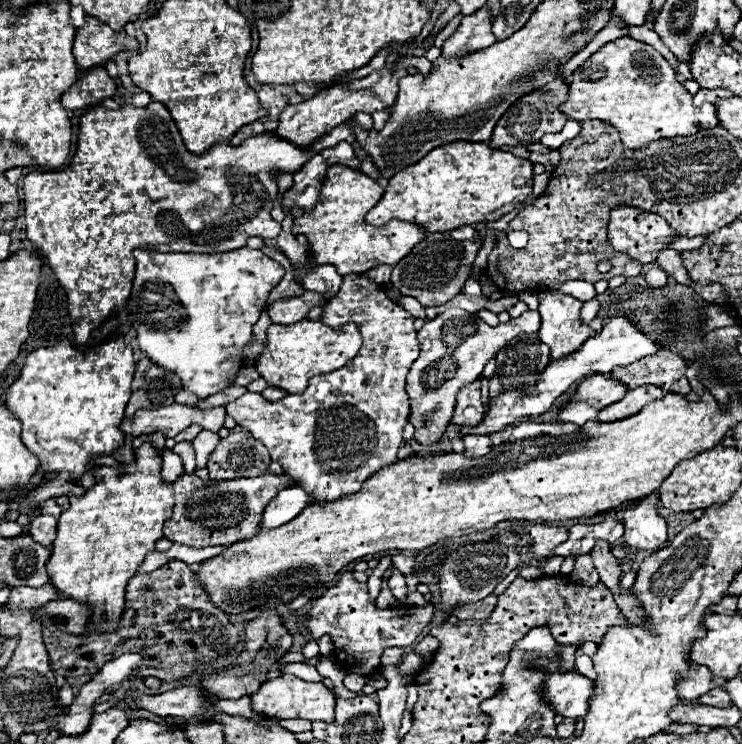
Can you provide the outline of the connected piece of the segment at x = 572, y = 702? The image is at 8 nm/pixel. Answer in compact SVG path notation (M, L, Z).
M554 672L546 680L546 696L550 696L556 712L566 718L584 718L594 690L594 680L578 672Z

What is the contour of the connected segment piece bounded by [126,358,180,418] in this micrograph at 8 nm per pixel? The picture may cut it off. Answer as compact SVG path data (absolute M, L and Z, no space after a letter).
M142 358L136 366L136 374L132 380L132 396L126 406L126 418L134 416L142 408L152 410L172 404L178 390L178 376L158 368L148 358Z

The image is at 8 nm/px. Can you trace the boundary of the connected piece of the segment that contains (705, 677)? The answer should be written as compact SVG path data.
M690 664L690 674L686 680L678 682L678 692L680 692L682 700L694 700L694 698L700 698L702 694L706 694L708 690L724 686L724 684L726 684L726 680L710 676L708 668Z

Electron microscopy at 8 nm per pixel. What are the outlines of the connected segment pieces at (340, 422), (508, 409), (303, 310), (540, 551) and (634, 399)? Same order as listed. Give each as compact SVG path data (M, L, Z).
M362 274L344 276L336 296L324 304L322 322L332 328L346 322L354 322L358 326L362 346L346 366L330 374L314 376L302 394L288 394L278 402L270 402L262 394L246 392L226 406L228 416L232 416L240 426L248 428L250 434L268 448L270 458L282 466L284 474L290 476L296 486L314 498L314 504L328 504L358 492L368 476L398 460L396 452L402 444L402 430L410 414L410 400L404 384L410 366L418 358L418 340L412 326L414 318L402 306L392 302L382 286Z
M618 312L612 318L608 318L602 332L592 336L590 340L586 340L586 344L582 344L582 348L574 356L568 356L562 360L552 360L546 366L544 374L540 376L540 380L536 382L534 388L528 388L526 392L508 390L502 396L498 396L496 400L492 400L488 414L482 420L482 424L478 424L474 428L462 428L462 436L464 434L490 434L490 432L502 430L506 424L516 424L520 418L544 414L554 404L554 400L570 388L570 384L582 380L584 376L596 374L596 372L608 374L616 366L628 366L628 364L632 364L644 356L656 354L658 350L662 350L662 346L658 342L650 340L650 336L630 316L626 316L624 312Z
M304 290L302 296L292 296L292 298L276 300L274 304L270 304L268 314L270 314L272 322L292 324L292 322L298 322L298 320L306 318L306 314L314 306L322 306L322 304L324 304L324 298L318 292Z
M534 524L530 528L532 536L532 554L536 560L546 560L552 556L554 548L560 546L568 538L566 528L548 526L548 524Z
M638 386L638 388L632 388L626 392L626 396L610 406L606 406L598 420L600 422L614 422L614 420L622 420L622 418L628 418L628 416L634 416L638 414L648 402L652 400L658 400L658 396L664 396L664 390L658 388L658 386Z

